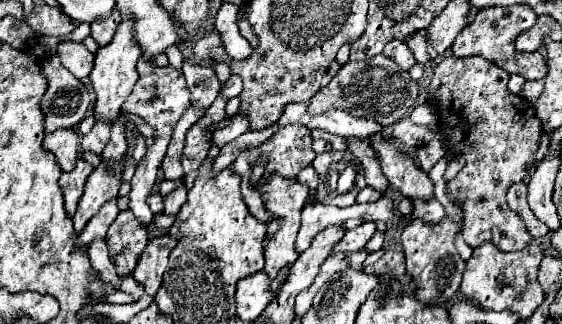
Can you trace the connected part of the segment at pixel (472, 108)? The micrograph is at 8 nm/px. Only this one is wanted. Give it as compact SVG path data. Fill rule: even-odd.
M450 56L450 58L442 58L442 62L436 66L434 78L432 78L432 82L430 82L430 94L434 94L434 96L436 96L436 102L434 102L434 104L436 104L438 112L440 112L442 132L446 134L446 142L448 142L450 152L452 152L452 154L454 154L454 152L458 152L458 156L466 158L466 166L462 168L462 172L460 172L460 174L458 174L454 180L450 180L450 182L448 182L448 186L446 186L446 190L450 192L450 196L462 202L462 210L464 210L464 226L462 226L462 236L464 236L464 240L466 240L466 242L468 242L472 248L478 248L478 246L480 246L480 244L484 244L484 242L494 242L494 244L496 244L496 246L498 246L502 252L516 252L516 250L526 248L526 246L532 242L532 236L526 232L526 228L524 228L524 224L522 224L522 218L520 218L518 214L510 212L510 208L508 208L508 204L506 204L506 192L508 192L508 188L510 188L514 182L524 180L528 160L530 160L530 156L532 156L532 154L538 150L538 144L540 144L542 124L540 124L540 120L534 116L534 108L532 108L532 104L530 104L528 100L524 100L524 98L520 98L520 96L512 94L512 92L506 88L508 78L510 78L510 74L508 74L506 70L498 68L494 62L490 62L490 60L482 58L482 56L468 56L468 58L456 58L456 56Z

